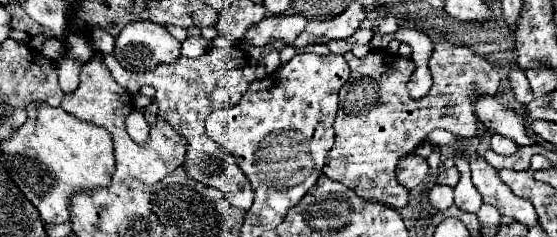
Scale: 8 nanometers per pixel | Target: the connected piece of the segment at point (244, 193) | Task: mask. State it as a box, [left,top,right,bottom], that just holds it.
[101,46,253,210]

